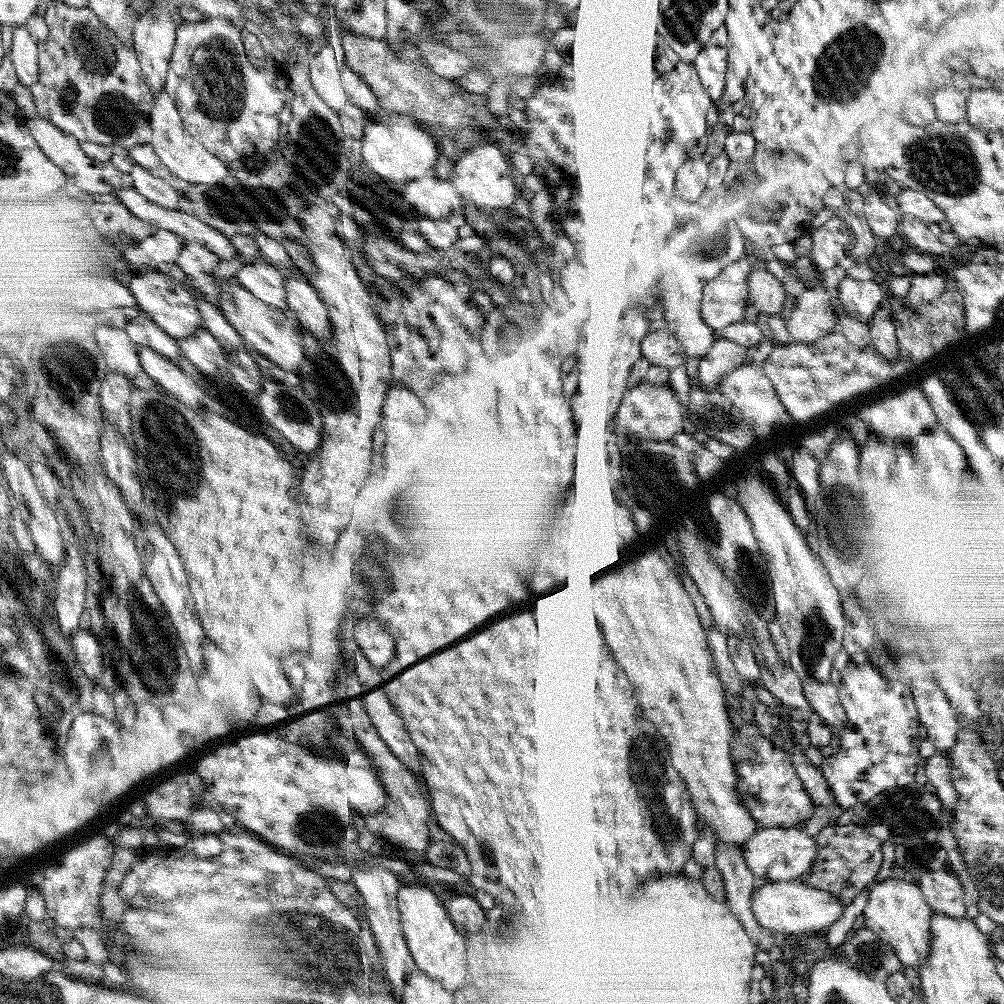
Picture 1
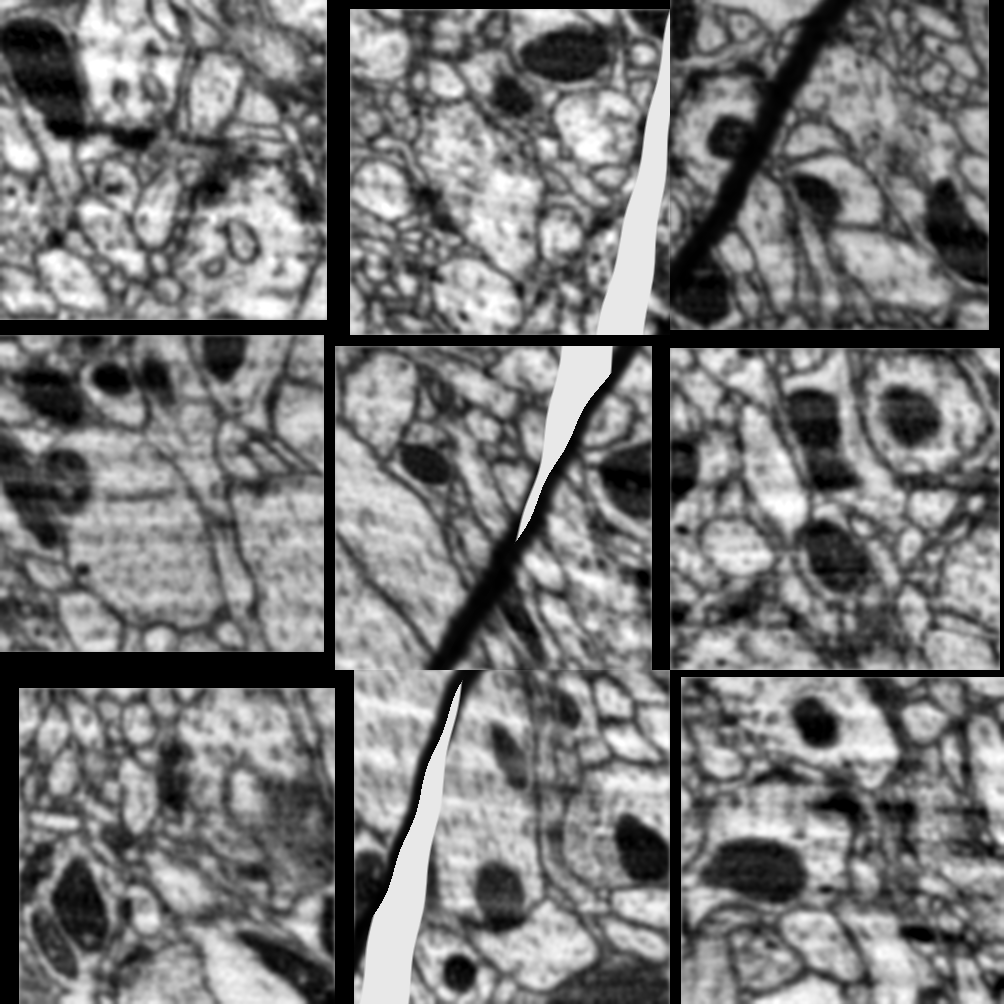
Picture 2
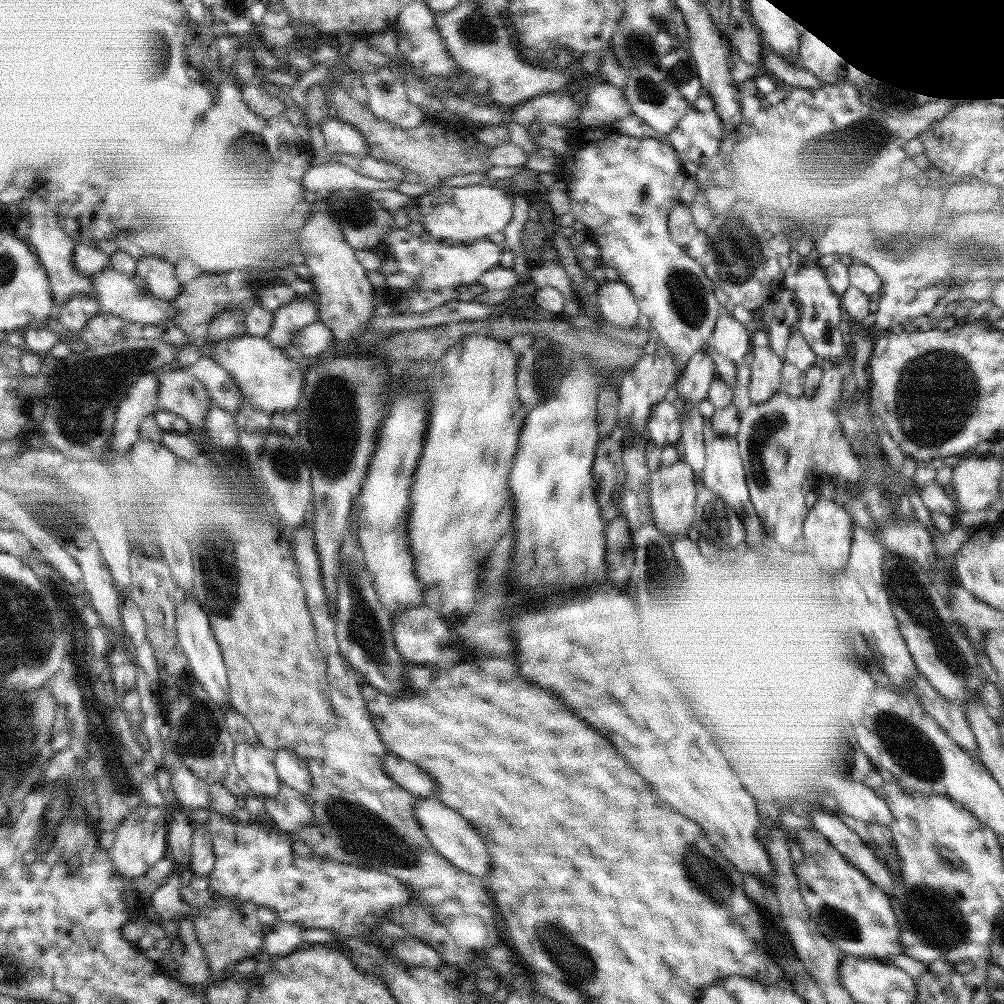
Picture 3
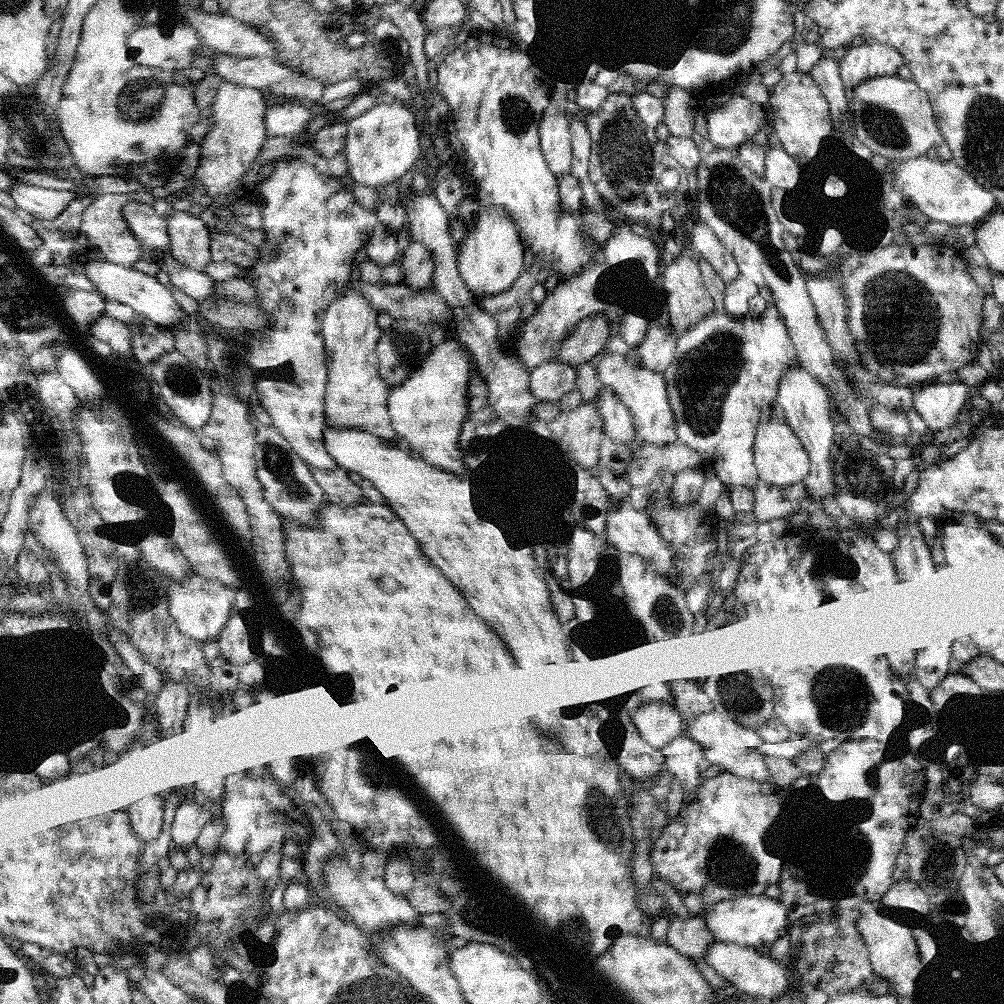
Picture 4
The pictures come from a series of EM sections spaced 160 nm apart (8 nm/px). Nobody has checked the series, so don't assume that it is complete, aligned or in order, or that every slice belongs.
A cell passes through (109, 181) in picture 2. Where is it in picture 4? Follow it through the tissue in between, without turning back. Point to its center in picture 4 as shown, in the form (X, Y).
(147, 222)

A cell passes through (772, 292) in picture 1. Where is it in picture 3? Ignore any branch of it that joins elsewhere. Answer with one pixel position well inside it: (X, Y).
(728, 336)

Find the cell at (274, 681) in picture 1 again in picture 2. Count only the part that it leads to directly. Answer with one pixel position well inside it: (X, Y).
(160, 643)

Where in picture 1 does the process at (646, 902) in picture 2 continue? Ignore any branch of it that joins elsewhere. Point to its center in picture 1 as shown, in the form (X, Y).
(782, 854)

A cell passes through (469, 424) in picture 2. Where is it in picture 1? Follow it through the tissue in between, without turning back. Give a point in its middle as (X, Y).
(659, 348)

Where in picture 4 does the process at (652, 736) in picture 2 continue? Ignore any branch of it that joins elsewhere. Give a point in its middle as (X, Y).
(730, 741)

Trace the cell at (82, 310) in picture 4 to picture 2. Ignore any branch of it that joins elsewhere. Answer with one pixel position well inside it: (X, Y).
(22, 293)

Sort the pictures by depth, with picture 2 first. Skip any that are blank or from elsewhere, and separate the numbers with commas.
2, 4, 3, 1

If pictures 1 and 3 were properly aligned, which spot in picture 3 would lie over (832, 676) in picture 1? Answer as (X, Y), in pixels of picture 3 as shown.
(875, 785)

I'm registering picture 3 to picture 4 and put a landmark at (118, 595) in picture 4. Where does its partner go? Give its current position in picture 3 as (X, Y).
(183, 717)

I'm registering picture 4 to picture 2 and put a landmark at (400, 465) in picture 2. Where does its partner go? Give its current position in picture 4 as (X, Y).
(449, 456)

